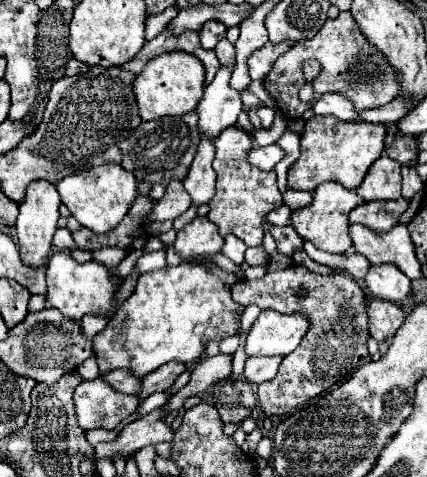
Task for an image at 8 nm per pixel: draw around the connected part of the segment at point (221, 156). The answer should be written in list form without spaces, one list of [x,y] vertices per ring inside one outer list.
[[[226,127],[216,137],[216,157],[214,169],[218,173],[218,193],[210,201],[208,219],[220,227],[222,235],[236,235],[248,247],[262,245],[262,223],[264,217],[282,205],[282,193],[276,185],[274,171],[260,171],[248,163],[248,153],[252,151],[252,137],[240,127]]]

